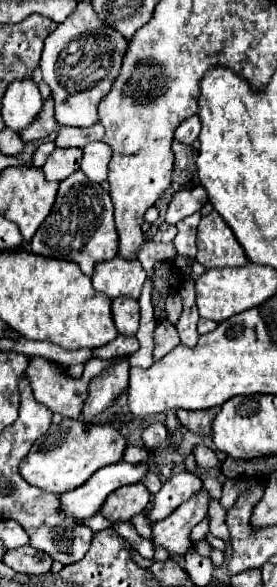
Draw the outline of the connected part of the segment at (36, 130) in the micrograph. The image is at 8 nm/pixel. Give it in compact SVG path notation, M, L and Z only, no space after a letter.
M49 98L43 102L43 108L35 116L35 122L31 122L31 126L27 126L27 130L21 130L19 134L23 142L33 142L33 140L47 138L55 128L57 128L57 122L53 114L53 98Z

